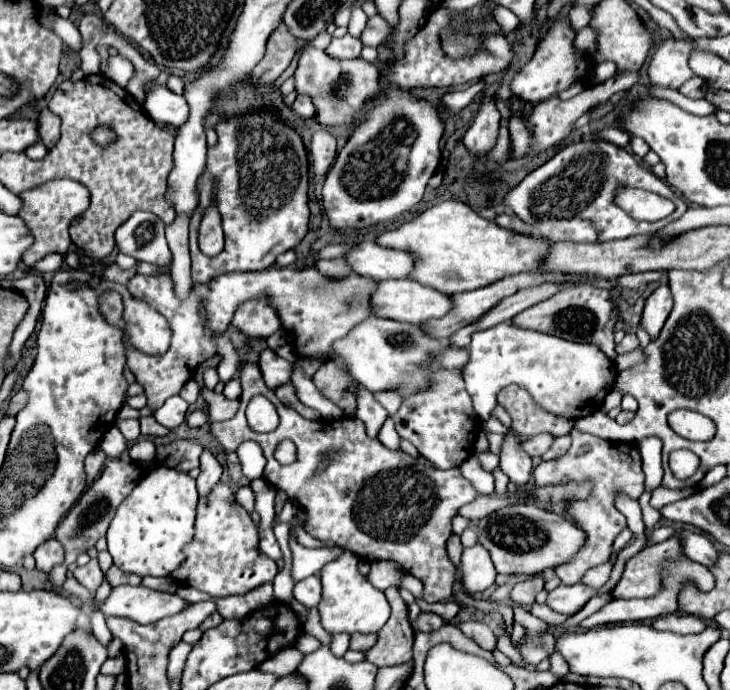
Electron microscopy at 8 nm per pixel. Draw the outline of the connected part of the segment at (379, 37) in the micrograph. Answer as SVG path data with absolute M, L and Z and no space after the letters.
M373 16L369 18L369 24L361 34L361 42L365 46L379 46L389 34L391 34L391 26L385 22L385 18Z

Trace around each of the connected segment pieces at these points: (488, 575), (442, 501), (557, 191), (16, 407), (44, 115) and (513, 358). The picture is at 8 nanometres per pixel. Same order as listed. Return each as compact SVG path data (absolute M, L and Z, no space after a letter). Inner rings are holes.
M477 542L473 548L463 550L463 588L471 594L487 590L495 582L495 566L489 558L489 552Z
M243 364L239 378L243 386L239 412L231 420L211 424L211 432L221 446L235 452L247 438L257 440L267 458L265 478L275 488L285 490L289 496L299 500L301 508L309 514L305 530L313 538L345 546L367 560L399 562L407 574L423 582L425 602L449 600L455 584L455 566L445 550L451 536L451 520L457 516L461 506L479 496L471 482L463 478L461 470L439 470L423 456L413 458L403 450L385 448L379 440L367 436L365 424L359 418L303 418L295 410L281 404L275 392L265 386L257 364ZM257 394L269 398L281 418L277 430L269 434L249 430L245 420L247 402ZM281 440L291 440L297 446L297 460L293 464L281 466L275 460L273 452ZM333 444L341 444L343 452L327 466L327 470L315 474L317 454L323 454L325 448L333 448Z
M605 140L579 142L561 148L547 162L547 166L539 166L539 172L531 172L511 192L507 192L503 202L525 224L531 224L537 234L547 236L553 242L607 242L637 234L653 234L661 230L661 226L681 218L681 214L687 210L687 202L679 198L665 180L641 166L633 154ZM617 186L633 186L657 192L675 202L675 212L659 222L633 220L613 204Z
M23 390L15 392L15 394L11 396L11 400L9 400L9 410L7 410L7 414L17 414L21 408L25 408L25 402L27 402L27 394L25 394Z
M45 108L39 116L39 138L49 150L59 140L59 126L61 126L61 120L55 118L55 114L51 114L49 108Z
M511 320L489 330L477 330L471 340L471 360L463 370L465 390L473 400L475 414L485 422L495 408L497 394L509 386L523 386L535 402L551 414L583 418L603 404L617 378L615 362L593 344L567 342L563 338L541 334L515 326Z

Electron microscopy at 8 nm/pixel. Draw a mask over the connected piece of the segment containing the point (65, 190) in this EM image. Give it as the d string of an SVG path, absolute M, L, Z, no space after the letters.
M63 178L63 180L51 180L35 190L27 190L21 194L21 198L23 198L23 208L21 208L19 216L25 220L27 228L35 236L35 244L25 252L25 256L37 256L37 260L45 258L51 252L65 256L71 246L69 234L67 234L69 222L89 206L87 188Z

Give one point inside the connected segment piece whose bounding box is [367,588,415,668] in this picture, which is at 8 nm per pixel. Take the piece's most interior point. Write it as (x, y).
(395, 640)

